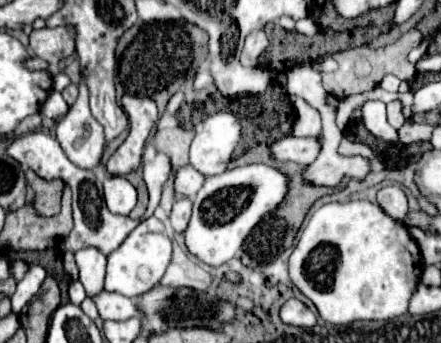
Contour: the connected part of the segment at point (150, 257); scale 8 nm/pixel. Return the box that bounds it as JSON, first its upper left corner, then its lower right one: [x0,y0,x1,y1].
[106,218,172,298]

